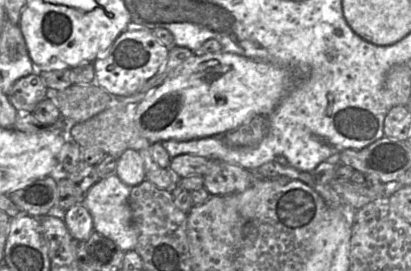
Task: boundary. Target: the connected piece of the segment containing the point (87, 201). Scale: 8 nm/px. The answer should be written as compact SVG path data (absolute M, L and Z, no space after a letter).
M112 174L93 185L82 201L82 205L92 216L94 230L112 240L124 252L135 250L137 244L137 234L128 203L131 189L132 187L124 184L116 174Z

